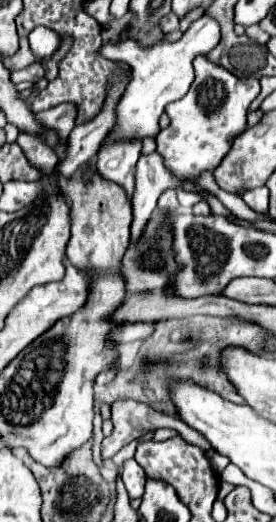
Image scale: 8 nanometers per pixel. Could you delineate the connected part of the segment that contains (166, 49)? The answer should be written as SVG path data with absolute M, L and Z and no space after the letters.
M201 16L189 26L189 30L177 42L163 42L153 48L141 48L133 40L127 40L121 44L115 44L115 42L103 44L101 56L109 60L125 60L133 68L131 82L123 98L117 104L115 136L117 138L139 138L139 140L147 136L157 136L159 116L163 114L165 106L185 96L193 82L193 58L197 58L199 54L209 54L220 40L219 22L215 18Z

